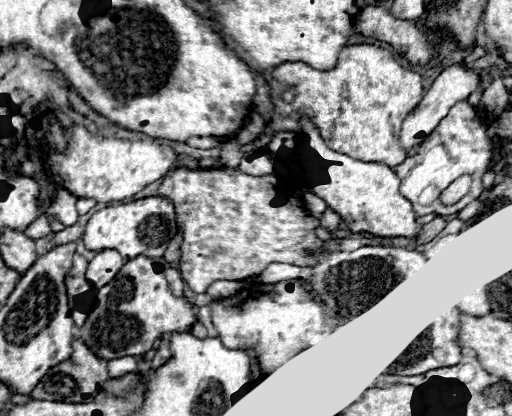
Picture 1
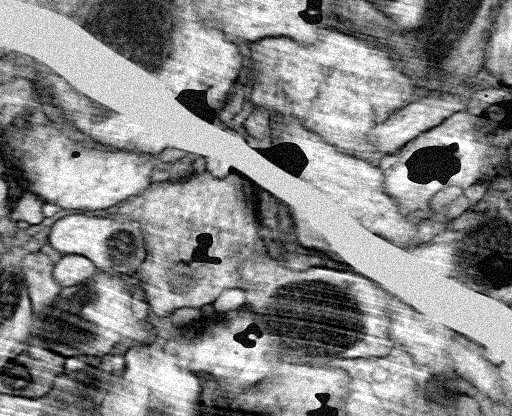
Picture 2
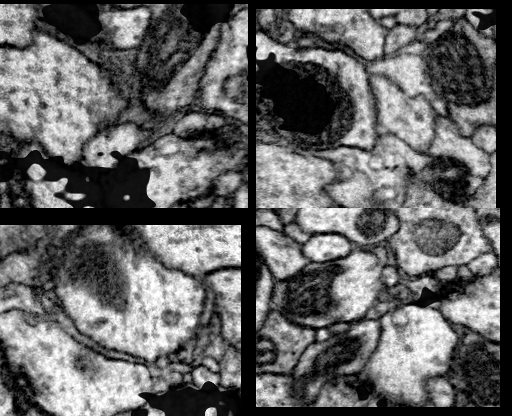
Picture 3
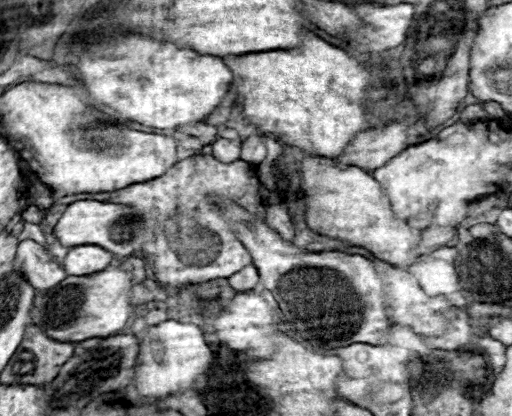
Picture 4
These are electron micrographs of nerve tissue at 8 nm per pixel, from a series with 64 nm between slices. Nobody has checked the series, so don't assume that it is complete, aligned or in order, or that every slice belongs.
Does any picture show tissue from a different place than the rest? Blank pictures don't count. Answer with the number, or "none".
none

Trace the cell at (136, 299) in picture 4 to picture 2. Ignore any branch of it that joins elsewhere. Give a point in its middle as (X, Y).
(141, 309)

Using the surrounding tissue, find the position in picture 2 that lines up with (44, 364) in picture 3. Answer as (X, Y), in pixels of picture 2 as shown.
(37, 158)

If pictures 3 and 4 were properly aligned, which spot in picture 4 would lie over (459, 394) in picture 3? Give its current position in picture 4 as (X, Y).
(213, 415)

